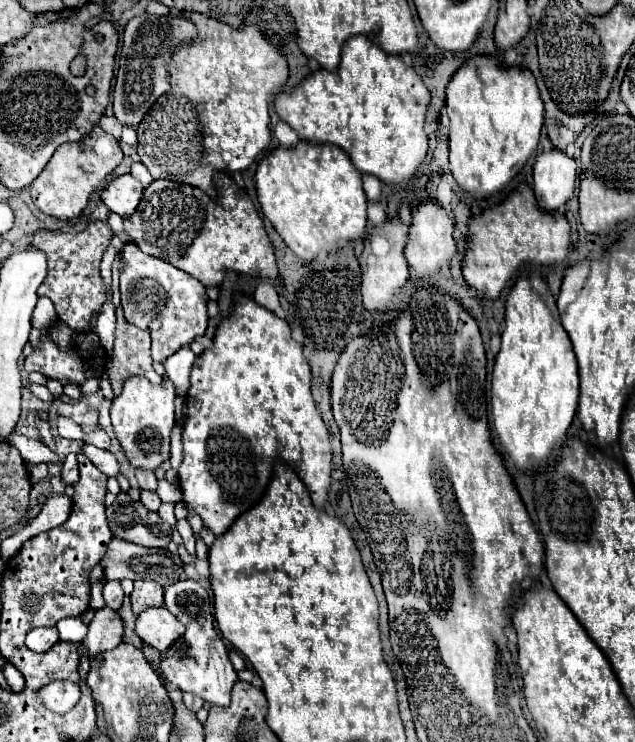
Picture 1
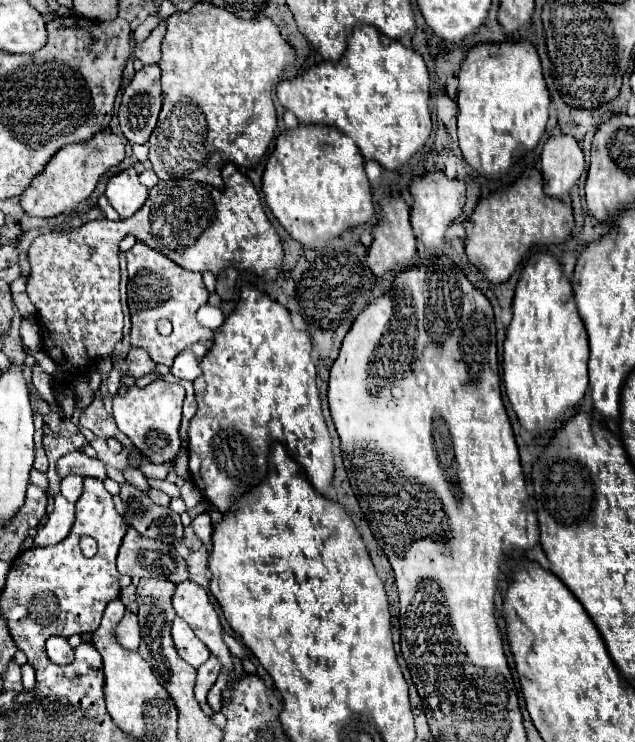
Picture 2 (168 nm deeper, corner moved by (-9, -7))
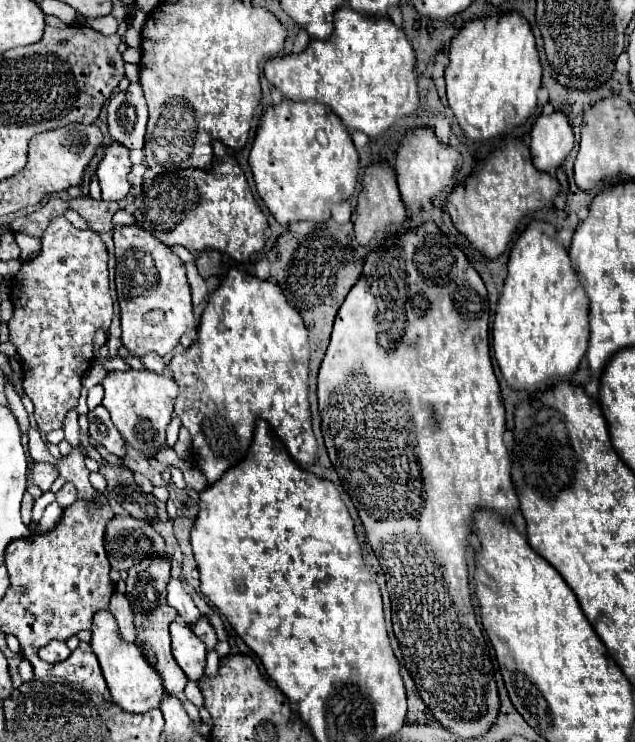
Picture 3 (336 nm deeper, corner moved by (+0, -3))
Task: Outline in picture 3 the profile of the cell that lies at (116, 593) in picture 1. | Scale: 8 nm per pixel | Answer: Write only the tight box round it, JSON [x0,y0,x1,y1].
[90,610,166,714]

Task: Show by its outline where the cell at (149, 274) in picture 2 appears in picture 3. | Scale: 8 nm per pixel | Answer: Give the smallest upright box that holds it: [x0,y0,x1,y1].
[114,226,196,358]

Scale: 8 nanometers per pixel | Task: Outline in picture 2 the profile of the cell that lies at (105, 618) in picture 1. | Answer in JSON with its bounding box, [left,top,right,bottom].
[115,610,141,650]

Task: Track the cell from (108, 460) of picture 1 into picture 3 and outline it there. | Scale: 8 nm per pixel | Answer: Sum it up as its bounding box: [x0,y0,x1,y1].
[28,462,58,492]

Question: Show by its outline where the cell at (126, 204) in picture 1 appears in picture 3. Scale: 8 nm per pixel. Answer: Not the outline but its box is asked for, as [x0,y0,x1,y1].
[96,142,132,202]

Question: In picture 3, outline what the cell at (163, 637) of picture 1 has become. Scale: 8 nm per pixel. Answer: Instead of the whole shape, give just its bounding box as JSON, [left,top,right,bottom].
[170,620,206,680]

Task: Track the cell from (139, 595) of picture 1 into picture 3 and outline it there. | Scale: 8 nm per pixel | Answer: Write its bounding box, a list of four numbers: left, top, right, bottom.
[126,558,200,722]

